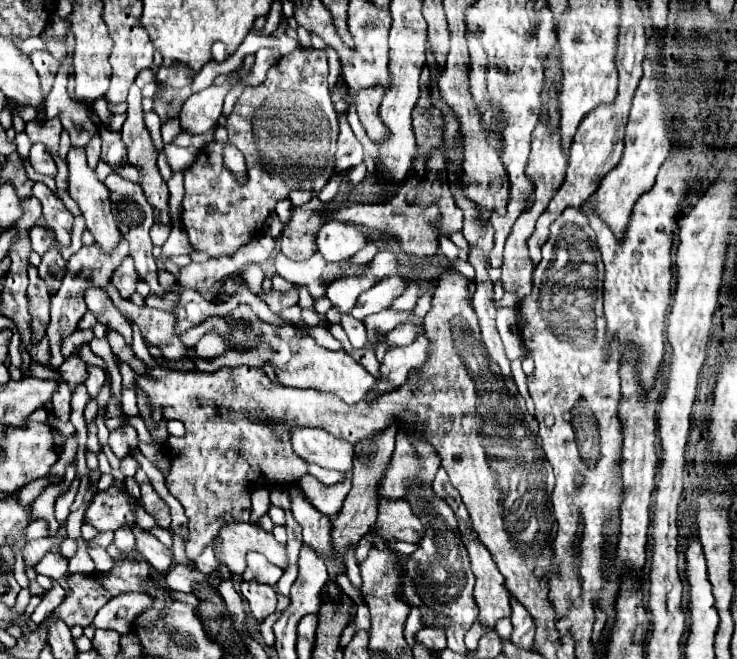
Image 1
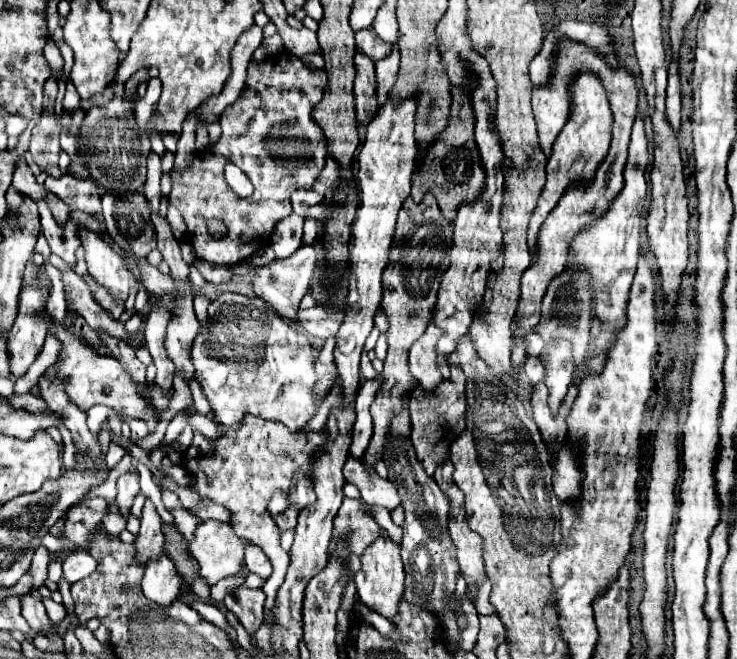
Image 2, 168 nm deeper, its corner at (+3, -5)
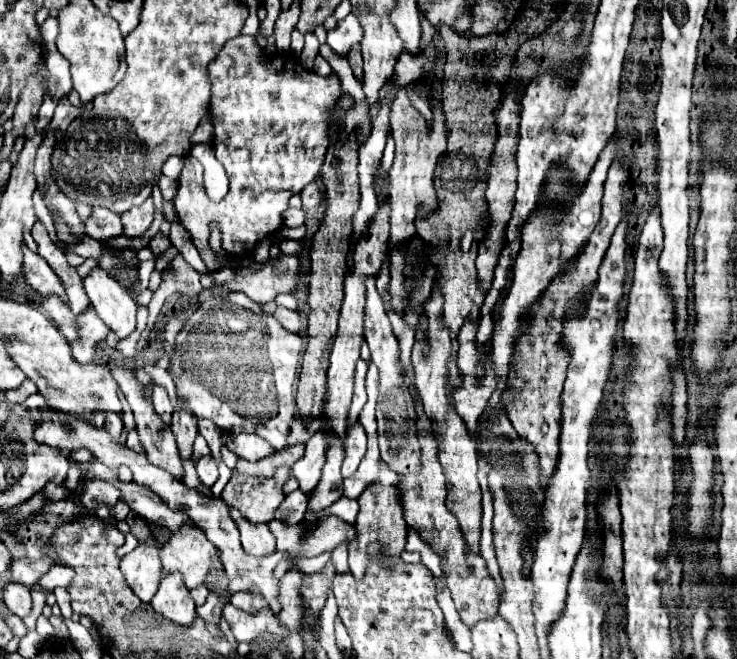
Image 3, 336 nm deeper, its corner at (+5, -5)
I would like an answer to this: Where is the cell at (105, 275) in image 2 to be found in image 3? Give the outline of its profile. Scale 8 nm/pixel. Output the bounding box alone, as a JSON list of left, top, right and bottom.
[83,268,135,338]

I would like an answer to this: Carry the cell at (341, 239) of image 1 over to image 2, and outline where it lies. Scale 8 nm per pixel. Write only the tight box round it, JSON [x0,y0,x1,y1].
[251,248,315,322]

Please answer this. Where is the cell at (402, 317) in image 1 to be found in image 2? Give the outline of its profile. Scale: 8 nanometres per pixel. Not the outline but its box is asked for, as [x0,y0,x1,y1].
[193,292,344,434]

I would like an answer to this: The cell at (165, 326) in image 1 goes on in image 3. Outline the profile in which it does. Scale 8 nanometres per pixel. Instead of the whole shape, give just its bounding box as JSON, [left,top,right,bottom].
[23,254,67,302]

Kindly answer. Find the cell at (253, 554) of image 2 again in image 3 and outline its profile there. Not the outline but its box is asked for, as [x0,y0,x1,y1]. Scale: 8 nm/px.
[231,510,275,556]

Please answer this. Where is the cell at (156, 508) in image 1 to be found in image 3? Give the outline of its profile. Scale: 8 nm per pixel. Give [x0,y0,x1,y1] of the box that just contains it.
[121,538,163,602]

